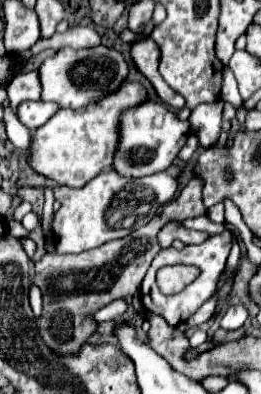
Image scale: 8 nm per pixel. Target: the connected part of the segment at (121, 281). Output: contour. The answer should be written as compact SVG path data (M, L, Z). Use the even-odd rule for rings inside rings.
M192 178L178 198L168 202L160 214L156 214L146 226L138 228L126 238L106 242L102 248L82 252L82 254L58 254L46 252L40 262L34 264L32 282L46 296L44 312L38 318L38 330L42 340L58 354L78 352L86 340L96 332L96 322L90 320L90 312L104 308L106 304L126 296L136 294L150 268L152 258L160 252L156 234L162 226L172 220L182 221L206 213L202 204L202 180ZM66 312L66 314L60 314Z

